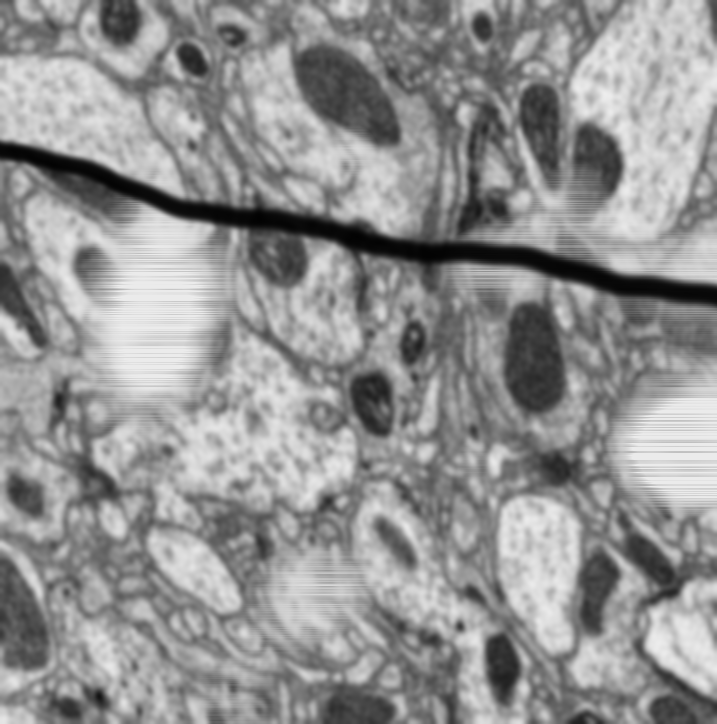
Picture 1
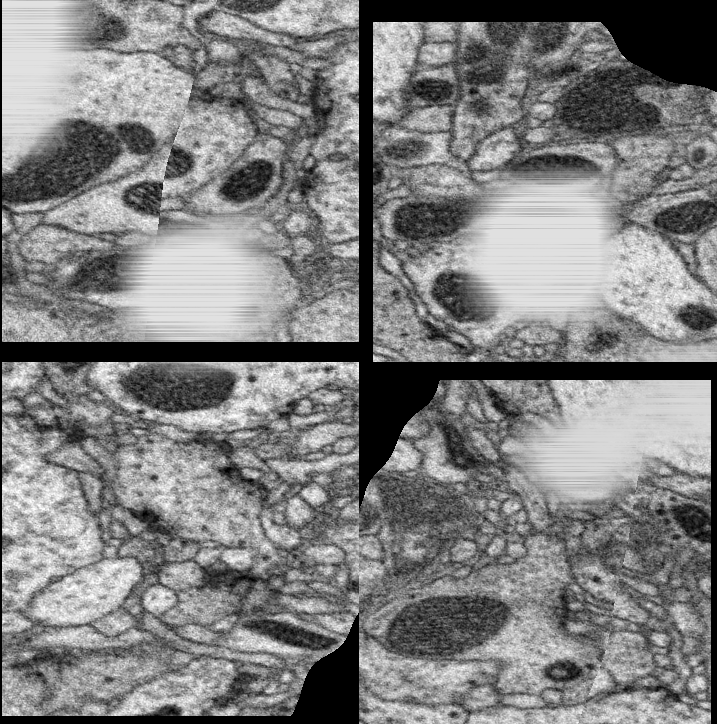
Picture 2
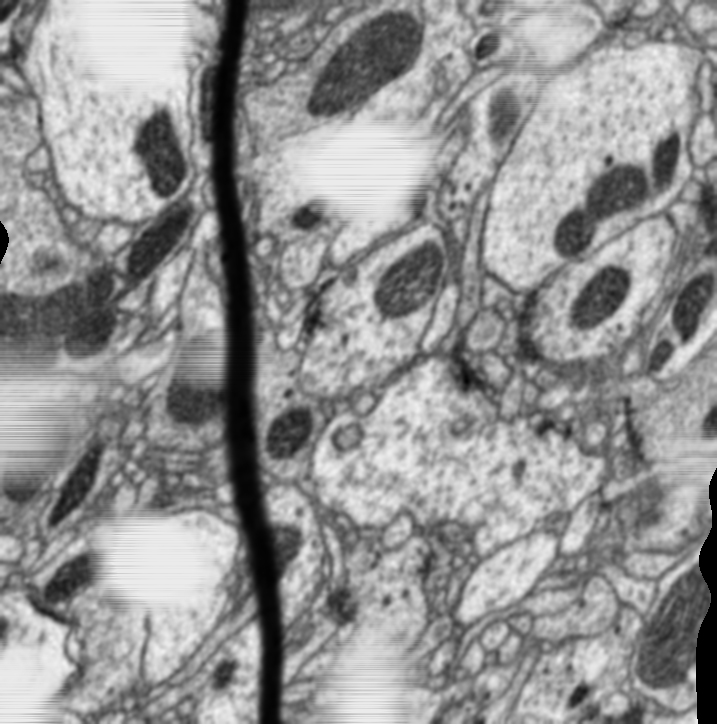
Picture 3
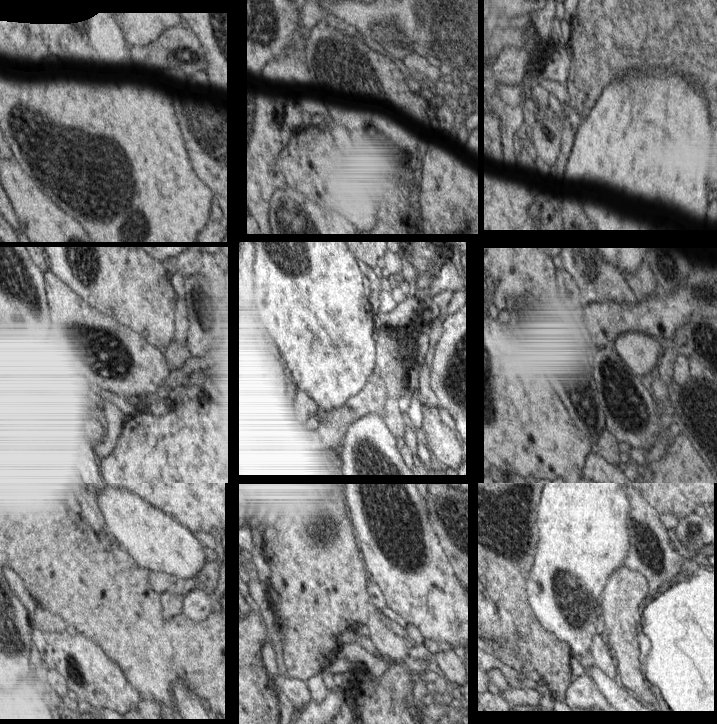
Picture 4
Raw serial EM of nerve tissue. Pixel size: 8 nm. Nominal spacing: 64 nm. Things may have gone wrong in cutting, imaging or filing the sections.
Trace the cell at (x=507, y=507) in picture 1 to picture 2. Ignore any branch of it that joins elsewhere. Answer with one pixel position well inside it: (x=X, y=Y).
(x=641, y=277)

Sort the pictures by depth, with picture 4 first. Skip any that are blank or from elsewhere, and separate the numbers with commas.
4, 2, 3, 1

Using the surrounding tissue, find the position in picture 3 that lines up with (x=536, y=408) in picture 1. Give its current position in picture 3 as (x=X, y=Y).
(x=205, y=429)

